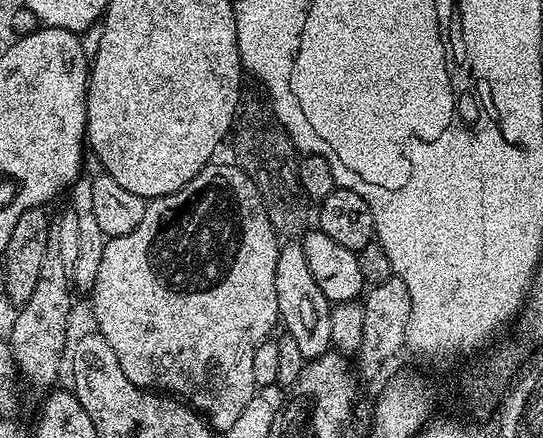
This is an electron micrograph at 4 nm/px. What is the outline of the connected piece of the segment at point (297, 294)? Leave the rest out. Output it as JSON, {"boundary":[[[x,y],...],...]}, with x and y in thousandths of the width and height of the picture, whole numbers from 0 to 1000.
{"boundary":[[[536,546],[516,566],[510,591],[510,696],[514,728],[527,767],[547,774],[547,792],[560,820],[589,815],[611,795],[613,728],[610,708],[613,689],[584,655],[584,637],[576,637],[576,619],[562,591],[562,573],[549,548]]]}

